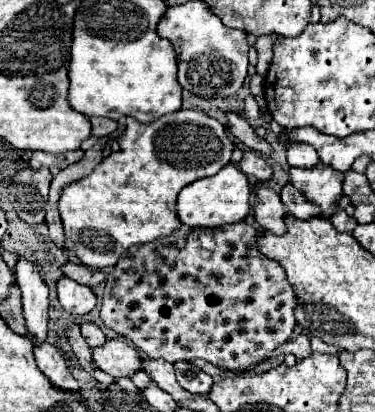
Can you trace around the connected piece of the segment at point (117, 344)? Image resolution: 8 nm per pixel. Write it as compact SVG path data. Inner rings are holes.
M105 340L105 344L91 348L93 362L99 370L111 374L113 378L125 376L129 378L131 374L141 370L141 358L133 346L121 340Z

